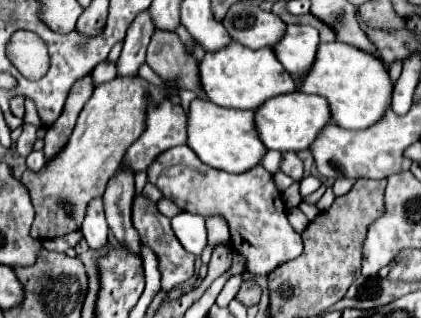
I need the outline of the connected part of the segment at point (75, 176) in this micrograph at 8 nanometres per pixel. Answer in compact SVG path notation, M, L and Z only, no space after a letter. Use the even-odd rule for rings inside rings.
M141 77L113 79L99 85L85 103L67 145L55 157L45 161L41 171L27 169L23 173L21 181L27 185L35 207L35 221L31 227L31 235L35 239L43 241L63 237L81 227L89 201L103 195L107 181L119 169L123 151L143 133L147 91L157 103L167 95L163 89L147 83Z

